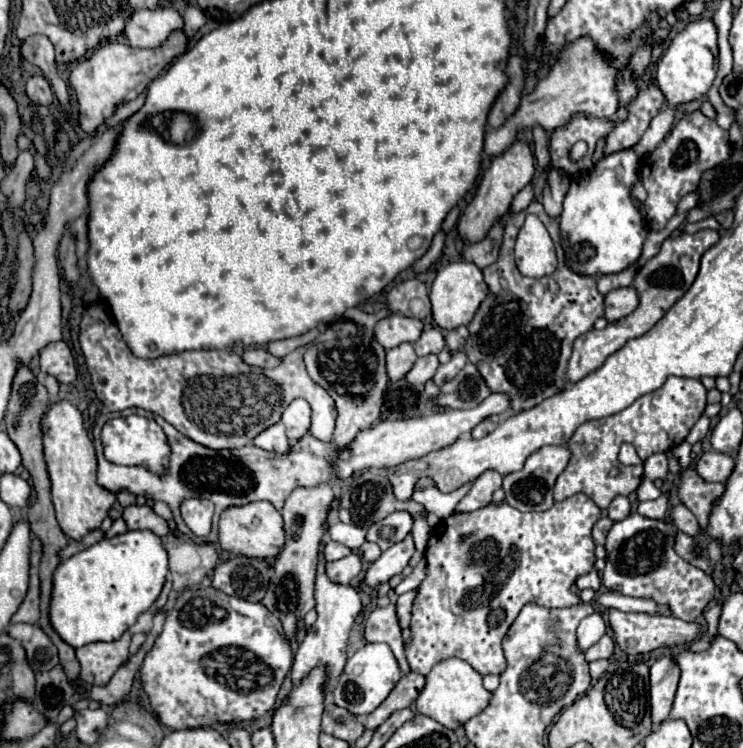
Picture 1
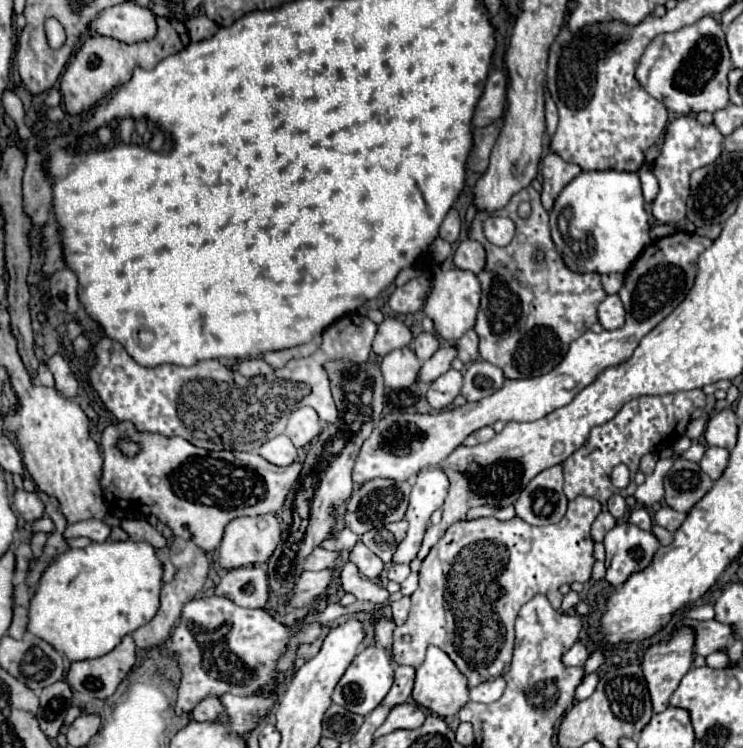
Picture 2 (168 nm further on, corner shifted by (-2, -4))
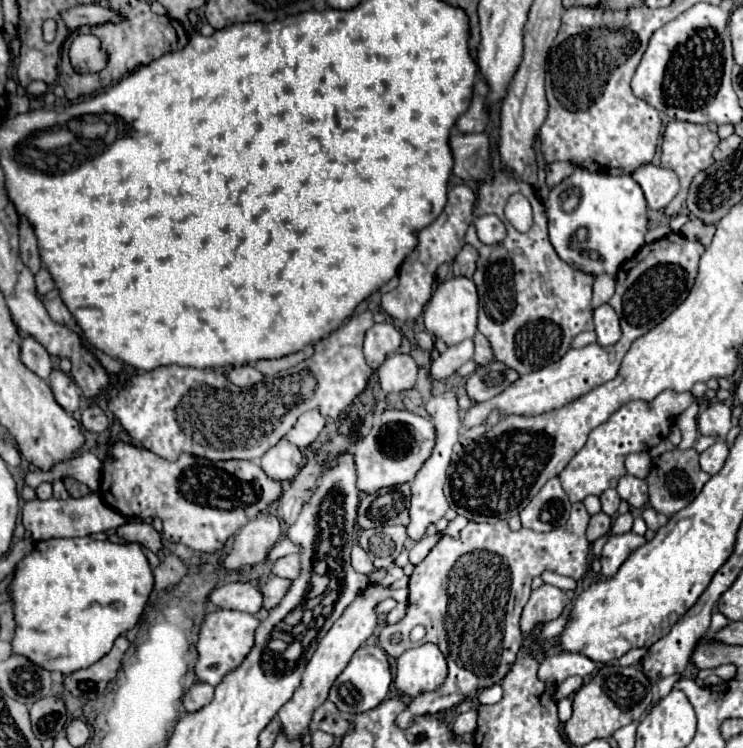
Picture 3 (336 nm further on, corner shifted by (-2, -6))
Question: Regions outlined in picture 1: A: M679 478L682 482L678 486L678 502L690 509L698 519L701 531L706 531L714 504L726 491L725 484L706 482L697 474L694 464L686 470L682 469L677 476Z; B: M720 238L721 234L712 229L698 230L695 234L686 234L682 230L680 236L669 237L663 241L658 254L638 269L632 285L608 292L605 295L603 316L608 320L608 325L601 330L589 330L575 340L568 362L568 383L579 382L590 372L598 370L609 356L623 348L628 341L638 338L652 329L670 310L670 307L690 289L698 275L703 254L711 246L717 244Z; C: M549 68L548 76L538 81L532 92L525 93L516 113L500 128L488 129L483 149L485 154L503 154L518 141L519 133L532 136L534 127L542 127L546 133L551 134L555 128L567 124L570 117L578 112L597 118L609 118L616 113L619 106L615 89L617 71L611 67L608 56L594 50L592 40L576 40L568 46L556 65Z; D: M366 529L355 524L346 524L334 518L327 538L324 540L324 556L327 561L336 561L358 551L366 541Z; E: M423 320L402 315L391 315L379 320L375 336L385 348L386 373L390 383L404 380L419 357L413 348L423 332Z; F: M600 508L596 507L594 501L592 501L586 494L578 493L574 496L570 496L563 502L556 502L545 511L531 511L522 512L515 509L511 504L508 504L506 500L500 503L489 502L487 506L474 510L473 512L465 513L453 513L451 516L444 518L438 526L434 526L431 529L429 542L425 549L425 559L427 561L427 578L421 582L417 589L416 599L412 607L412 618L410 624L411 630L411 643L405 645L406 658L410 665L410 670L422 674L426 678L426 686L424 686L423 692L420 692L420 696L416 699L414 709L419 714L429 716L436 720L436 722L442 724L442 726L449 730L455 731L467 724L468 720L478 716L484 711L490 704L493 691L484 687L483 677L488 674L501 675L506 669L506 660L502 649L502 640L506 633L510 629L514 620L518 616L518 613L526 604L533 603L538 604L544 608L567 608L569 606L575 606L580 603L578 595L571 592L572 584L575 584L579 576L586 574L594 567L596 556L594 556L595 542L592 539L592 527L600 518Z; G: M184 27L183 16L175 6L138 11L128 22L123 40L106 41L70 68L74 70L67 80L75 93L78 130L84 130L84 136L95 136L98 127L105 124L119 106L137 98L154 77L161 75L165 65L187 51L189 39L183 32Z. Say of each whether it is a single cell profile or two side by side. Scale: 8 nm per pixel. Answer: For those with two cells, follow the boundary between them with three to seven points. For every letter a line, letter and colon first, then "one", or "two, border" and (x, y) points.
A: one
B: two, border (633, 285), (639, 296), (639, 302), (630, 313), (608, 323)
C: one
D: two, border (327, 538), (343, 543), (352, 550)
E: two, border (412, 345), (407, 341), (403, 341), (385, 351)
F: two, border (483, 676), (464, 659), (452, 657), (442, 659), (425, 677)
G: two, border (182, 30), (176, 29), (163, 43), (154, 48), (134, 47), (123, 41)

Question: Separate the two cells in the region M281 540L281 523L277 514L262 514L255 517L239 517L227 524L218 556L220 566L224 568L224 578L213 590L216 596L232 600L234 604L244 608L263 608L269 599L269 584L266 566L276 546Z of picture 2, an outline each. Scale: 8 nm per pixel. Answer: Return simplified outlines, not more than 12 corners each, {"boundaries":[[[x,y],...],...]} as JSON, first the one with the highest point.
{"boundaries":[[[277,514],[227,524],[222,572],[265,565],[281,540]],[[266,566],[224,572],[216,596],[244,608],[269,599]]]}

